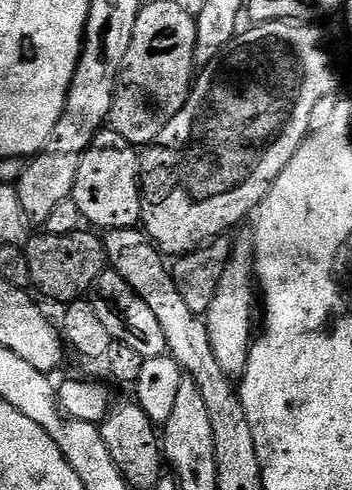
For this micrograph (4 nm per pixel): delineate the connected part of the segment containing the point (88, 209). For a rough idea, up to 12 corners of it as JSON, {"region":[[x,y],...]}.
{"region":[[113,129],[82,154],[72,198],[91,228],[142,221],[140,155]]}

